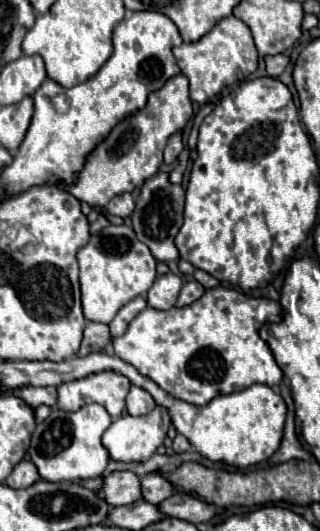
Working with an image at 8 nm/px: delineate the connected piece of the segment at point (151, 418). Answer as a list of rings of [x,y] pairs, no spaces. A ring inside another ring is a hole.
[[[156,406],[146,416],[129,414],[113,420],[104,432],[102,444],[110,460],[116,462],[146,462],[164,442],[170,426],[170,416],[162,406]]]

